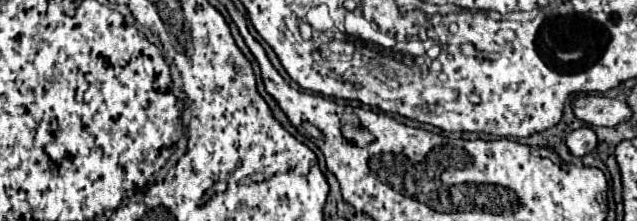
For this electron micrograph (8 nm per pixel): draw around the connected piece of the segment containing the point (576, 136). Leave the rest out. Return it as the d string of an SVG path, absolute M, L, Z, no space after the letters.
M582 126L578 130L572 130L566 138L566 146L570 150L570 154L574 156L586 156L596 148L596 134L592 128Z

